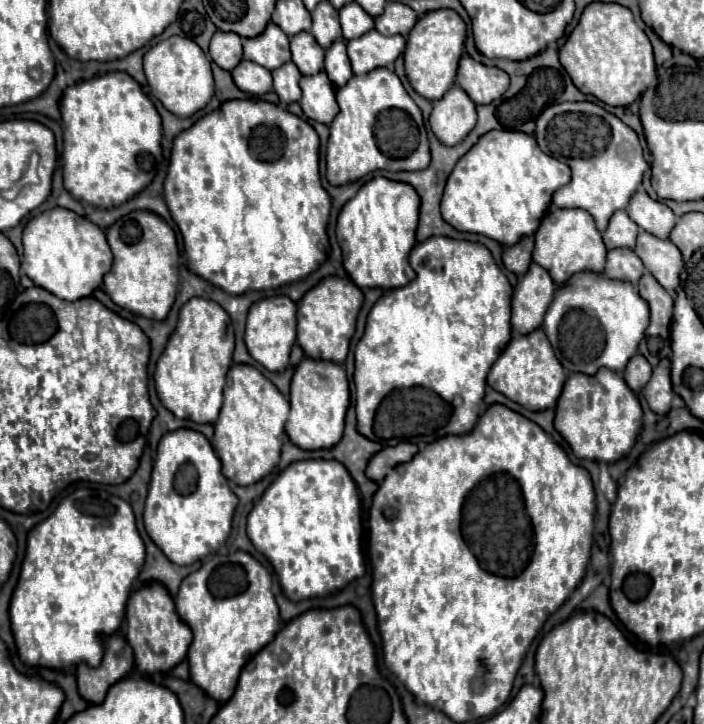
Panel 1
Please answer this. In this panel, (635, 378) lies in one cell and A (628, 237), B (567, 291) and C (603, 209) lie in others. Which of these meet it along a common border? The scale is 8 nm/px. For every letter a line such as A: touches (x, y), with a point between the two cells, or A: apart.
A: apart
B: touches (628, 362)
C: apart

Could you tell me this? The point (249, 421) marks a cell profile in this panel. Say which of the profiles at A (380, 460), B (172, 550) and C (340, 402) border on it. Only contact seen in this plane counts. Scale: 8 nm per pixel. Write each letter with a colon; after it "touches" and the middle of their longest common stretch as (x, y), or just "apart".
A: apart
B: touches (220, 462)
C: touches (286, 419)

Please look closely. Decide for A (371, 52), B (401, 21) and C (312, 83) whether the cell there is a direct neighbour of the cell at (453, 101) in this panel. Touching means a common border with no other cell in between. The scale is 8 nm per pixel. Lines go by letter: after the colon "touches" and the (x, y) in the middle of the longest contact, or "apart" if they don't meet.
A: apart
B: apart
C: apart

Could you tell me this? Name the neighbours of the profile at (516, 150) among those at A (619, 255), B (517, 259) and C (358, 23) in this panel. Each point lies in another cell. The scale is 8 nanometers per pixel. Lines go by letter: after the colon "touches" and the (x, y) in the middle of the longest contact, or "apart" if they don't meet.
A: apart
B: touches (519, 240)
C: apart

